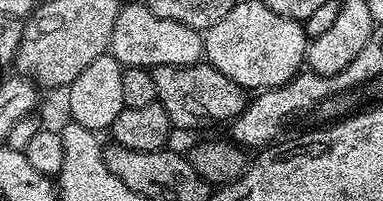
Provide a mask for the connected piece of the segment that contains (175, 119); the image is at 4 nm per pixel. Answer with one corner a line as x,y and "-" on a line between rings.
206,61
192,65
192,67
161,65
150,68
150,73
153,77
153,85
157,85
157,101
163,106
165,113
169,113
169,121
172,128
175,129
179,129
179,127
215,127
218,123
230,124
239,118
239,114
247,108
249,102
248,92
244,88
229,81
229,77
225,77
225,73
221,73

